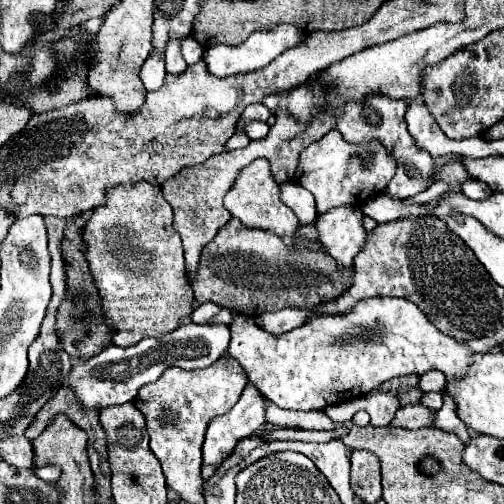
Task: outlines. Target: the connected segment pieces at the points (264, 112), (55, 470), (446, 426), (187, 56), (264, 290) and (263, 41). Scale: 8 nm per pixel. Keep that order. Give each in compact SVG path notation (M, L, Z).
M248 105L248 107L244 109L244 113L242 113L242 125L244 125L246 121L252 121L252 119L266 121L270 115L272 115L270 109L264 107L264 105Z
M48 465L48 467L36 467L34 469L34 473L36 473L36 477L40 477L42 481L48 481L48 483L54 483L58 477L60 477L60 467L56 467L56 465Z
M444 395L444 403L438 411L434 411L434 417L432 417L432 425L434 429L440 429L440 431L450 431L454 435L460 437L460 441L468 443L470 441L470 435L466 431L466 425L460 421L458 413L456 413L456 403L450 395Z
M186 37L184 41L182 41L182 57L184 57L184 61L188 63L188 65L192 65L192 63L196 63L196 61L200 61L202 59L202 53L204 53L204 49L200 47L200 43L196 41L196 39L192 39L192 37Z
M234 217L216 233L216 237L202 249L200 265L196 271L196 277L192 281L192 291L196 297L196 303L218 303L220 307L228 307L236 313L258 317L266 311L280 311L284 307L304 307L304 305L316 305L320 301L332 299L342 295L352 285L352 269L346 273L336 269L336 261L320 251L310 249L298 249L290 251L286 245L276 237L272 231L262 229L248 229Z
M276 25L276 29L262 29L262 31L256 31L252 33L242 45L238 47L226 47L226 45L220 45L216 47L218 51L214 51L214 47L210 47L206 53L204 53L204 61L208 63L208 69L210 73L218 75L218 77L226 77L226 75L234 75L234 73L242 73L242 71L254 71L254 69L260 69L264 65L268 65L268 61L276 59L280 53L284 53L286 49L290 47L296 47L300 41L304 39L304 31L298 29L296 25Z

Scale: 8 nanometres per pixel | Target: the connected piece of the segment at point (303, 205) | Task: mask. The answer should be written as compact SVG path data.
M286 181L284 185L280 185L280 191L280 199L294 211L302 225L308 225L316 219L316 201L310 191L306 191L302 185L296 185L294 181Z

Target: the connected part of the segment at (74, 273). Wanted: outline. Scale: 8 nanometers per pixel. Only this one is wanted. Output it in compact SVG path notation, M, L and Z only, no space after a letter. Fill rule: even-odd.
M82 215L70 217L64 229L62 237L62 259L66 269L66 293L56 313L56 335L60 335L62 349L72 357L80 361L88 361L96 353L100 353L108 343L112 343L112 337L116 335L116 329L106 321L106 315L102 311L102 301L96 289L96 281L92 277L88 259L84 257L84 221Z

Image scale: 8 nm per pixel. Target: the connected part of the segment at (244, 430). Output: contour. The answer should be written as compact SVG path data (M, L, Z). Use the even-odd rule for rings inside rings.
M248 383L240 395L240 401L220 417L208 423L206 439L202 447L202 459L206 465L220 463L228 457L240 437L260 429L264 425L264 401L254 383Z

